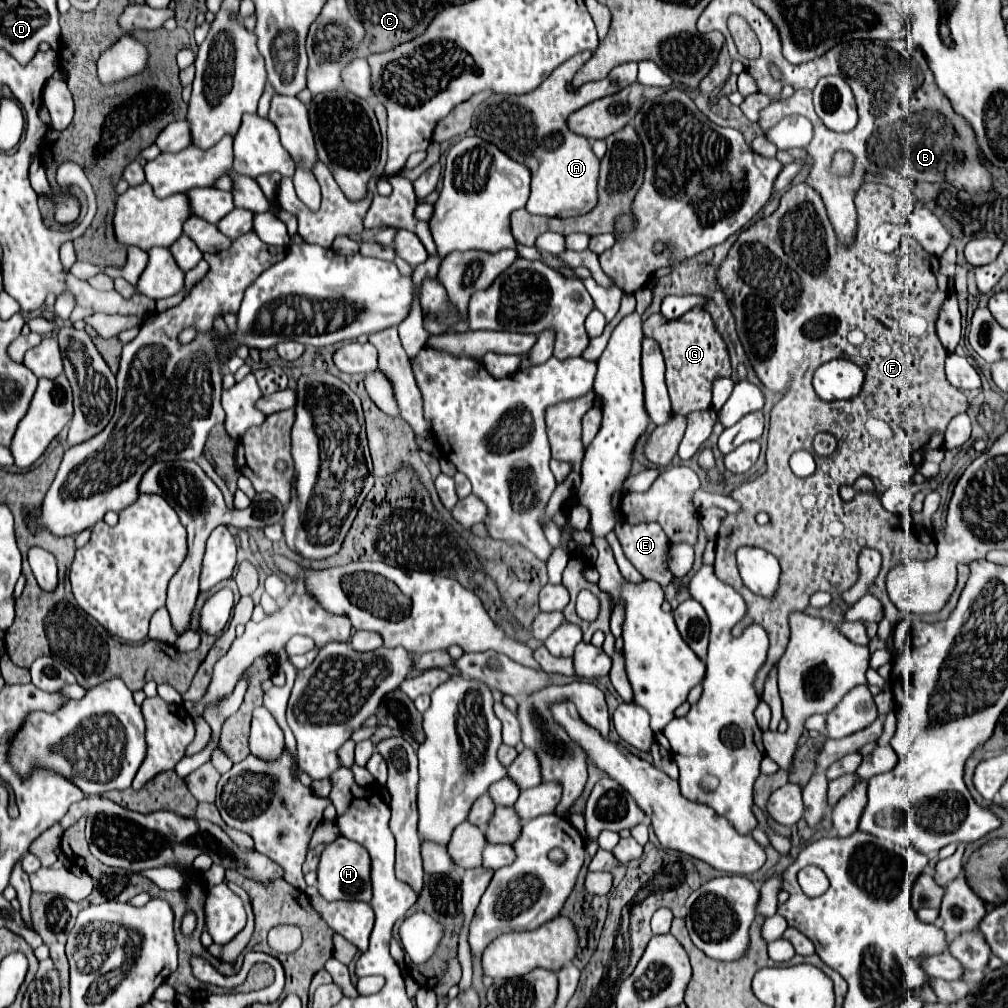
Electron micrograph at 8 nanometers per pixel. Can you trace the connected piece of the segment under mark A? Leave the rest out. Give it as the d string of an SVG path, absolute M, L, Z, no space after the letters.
M589 50L561 63L547 79L529 95L497 95L491 93L475 111L471 131L485 141L495 143L509 157L525 163L531 169L531 195L527 201L529 213L547 217L577 217L591 211L597 205L597 177L599 159L591 151L589 139L583 139L567 129L563 135L565 119L585 107L587 103L613 95L637 81L637 63L617 65L613 75L601 81L585 83L579 89L571 89L571 79L577 69L590 59Z

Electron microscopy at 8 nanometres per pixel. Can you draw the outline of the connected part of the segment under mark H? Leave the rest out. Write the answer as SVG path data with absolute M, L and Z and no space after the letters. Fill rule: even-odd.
M345 837L335 839L325 847L325 851L319 857L317 867L317 889L319 895L327 901L369 901L371 899L371 877L369 877L369 853L359 845Z

